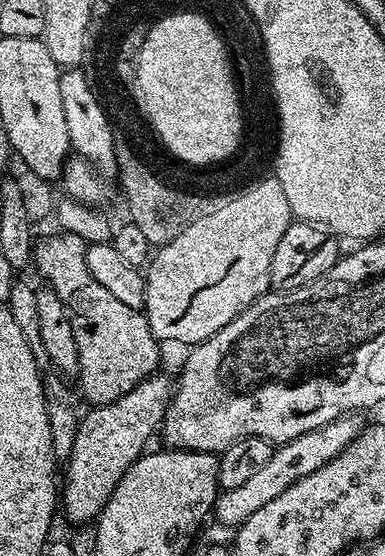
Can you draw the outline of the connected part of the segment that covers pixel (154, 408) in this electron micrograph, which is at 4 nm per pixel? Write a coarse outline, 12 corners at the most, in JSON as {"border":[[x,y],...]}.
{"border":[[156,372],[80,417],[61,514],[91,524],[162,425]]}

